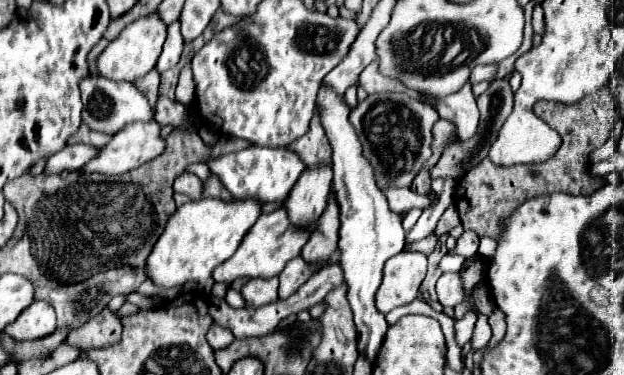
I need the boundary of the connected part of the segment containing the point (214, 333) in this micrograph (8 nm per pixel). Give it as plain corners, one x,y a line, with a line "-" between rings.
213,324
213,326
209,328
209,332
207,332
207,340
209,340
211,348
219,350
219,348
227,348
227,344
231,344
231,342
235,340
235,336
233,336
231,330

